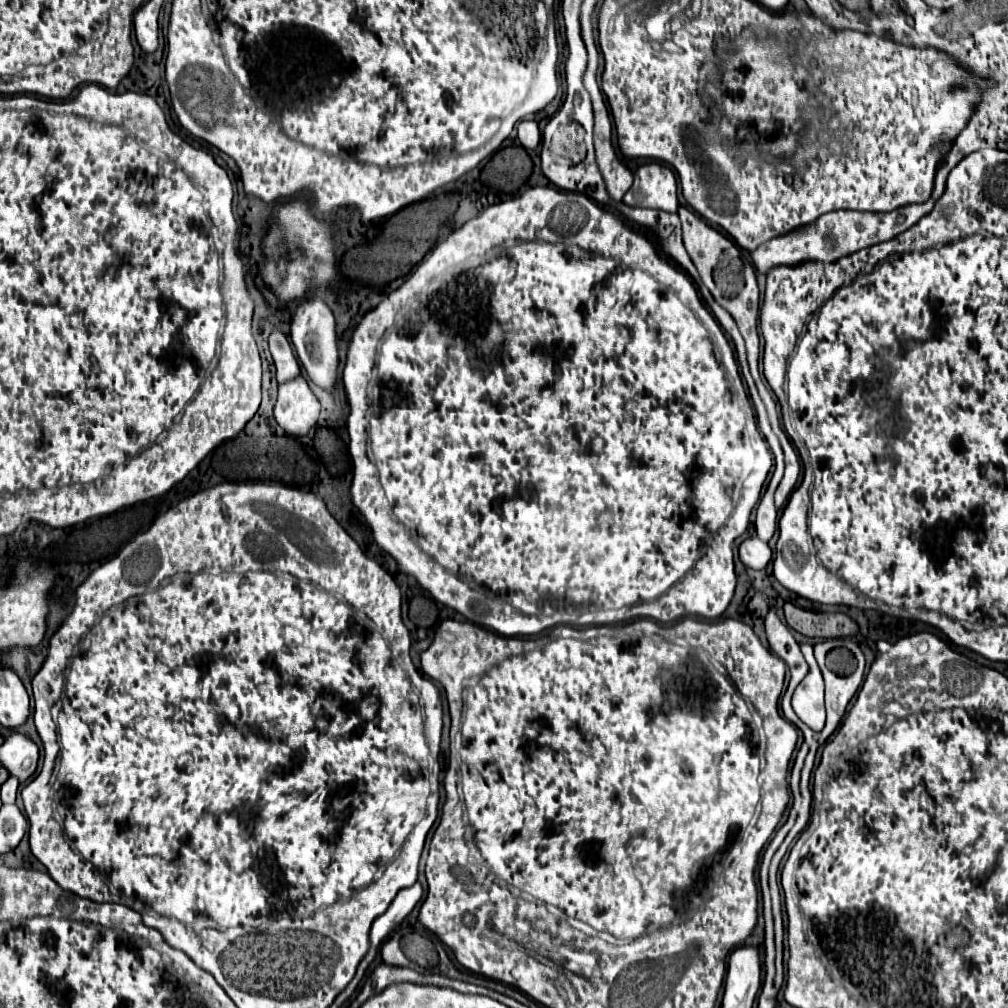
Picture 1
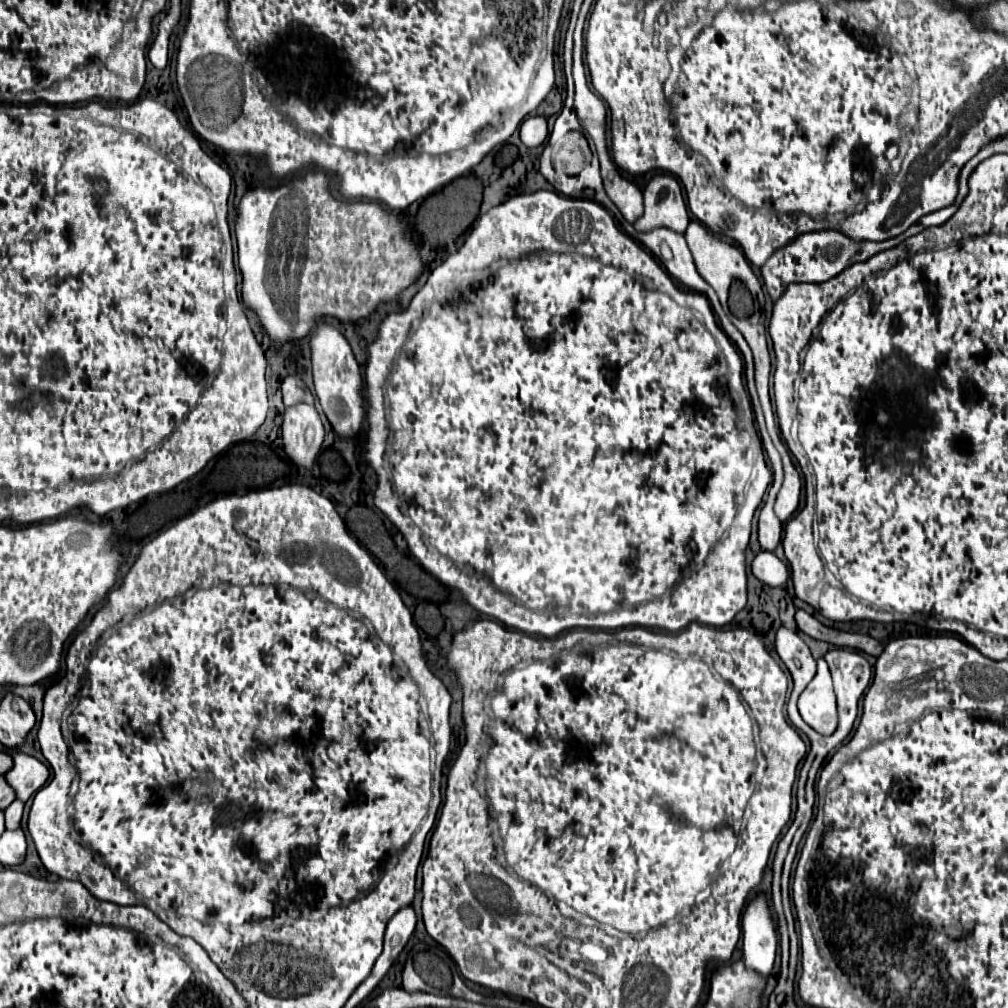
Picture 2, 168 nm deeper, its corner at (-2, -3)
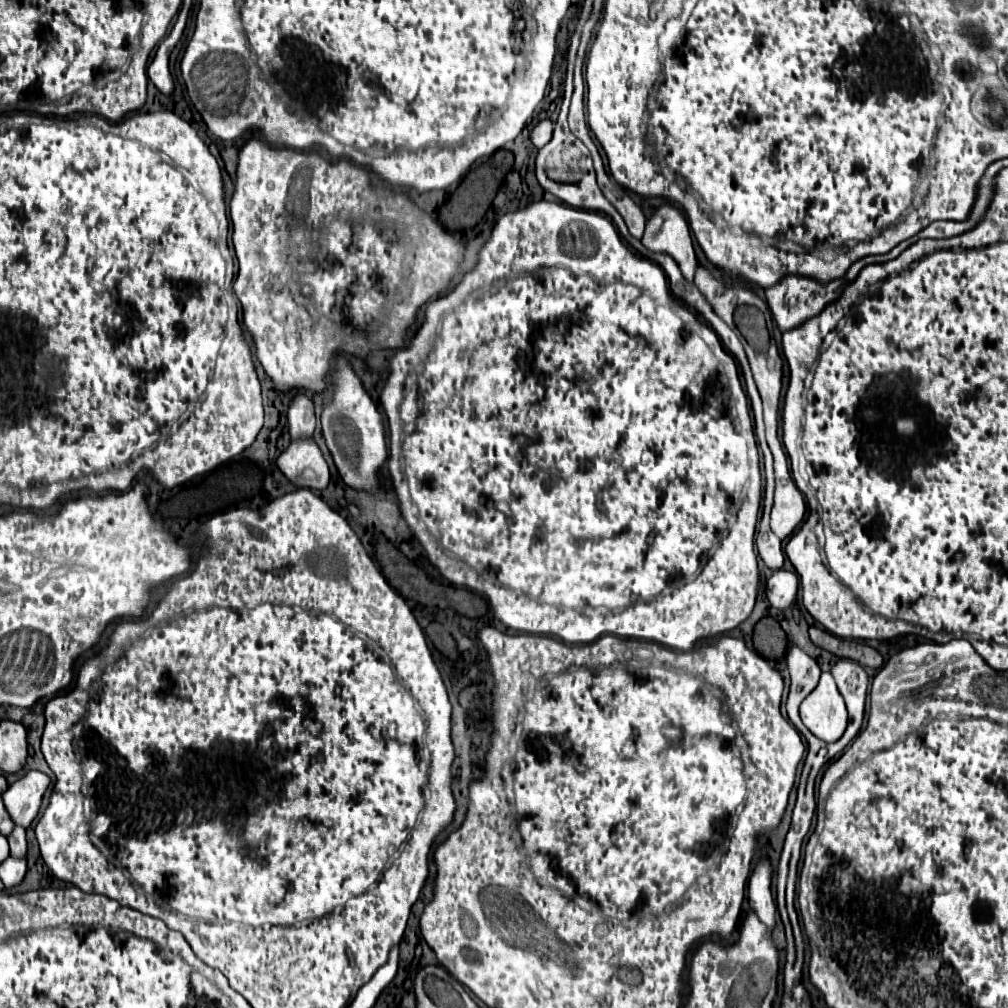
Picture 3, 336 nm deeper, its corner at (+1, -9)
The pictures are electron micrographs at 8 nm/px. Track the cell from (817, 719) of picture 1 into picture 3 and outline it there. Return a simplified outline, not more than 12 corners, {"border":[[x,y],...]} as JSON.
{"border":[[830,673],[802,701],[800,717],[822,741],[838,741],[848,711]]}

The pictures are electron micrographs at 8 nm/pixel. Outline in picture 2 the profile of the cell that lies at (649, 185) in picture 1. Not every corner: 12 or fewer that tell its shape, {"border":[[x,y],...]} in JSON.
{"border":[[653,175],[643,189],[637,231],[683,233],[689,213],[681,185]]}

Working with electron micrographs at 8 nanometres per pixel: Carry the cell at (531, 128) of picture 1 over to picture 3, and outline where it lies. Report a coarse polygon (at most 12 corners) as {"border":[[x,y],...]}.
{"border":[[540,121],[532,129],[532,143],[540,149],[552,139],[554,123]]}

